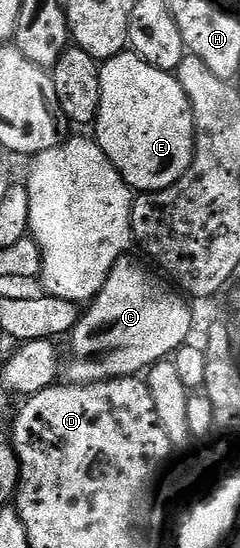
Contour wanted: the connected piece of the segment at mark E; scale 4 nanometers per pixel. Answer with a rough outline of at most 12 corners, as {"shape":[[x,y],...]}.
{"shape":[[126,51],[101,65],[95,140],[130,190],[193,162],[176,76]]}

